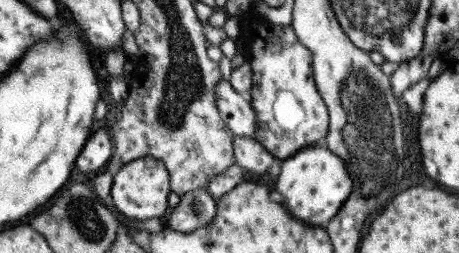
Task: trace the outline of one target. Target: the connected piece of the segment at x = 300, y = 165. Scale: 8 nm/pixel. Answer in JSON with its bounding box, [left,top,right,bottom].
[275,142,352,227]

